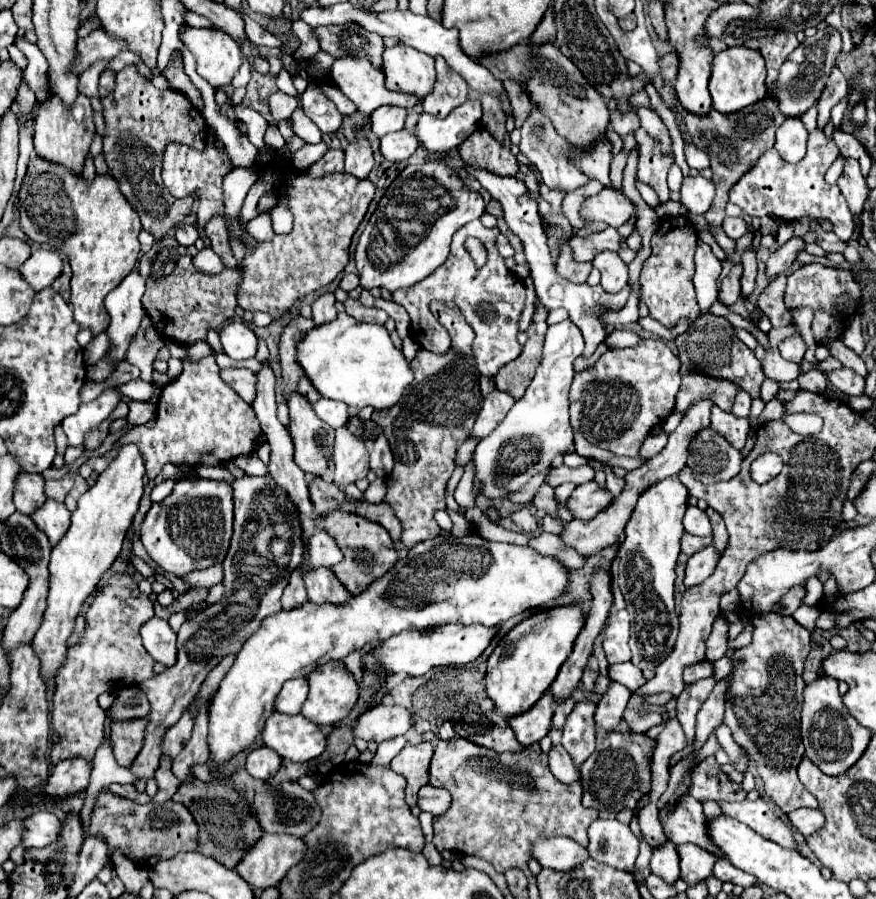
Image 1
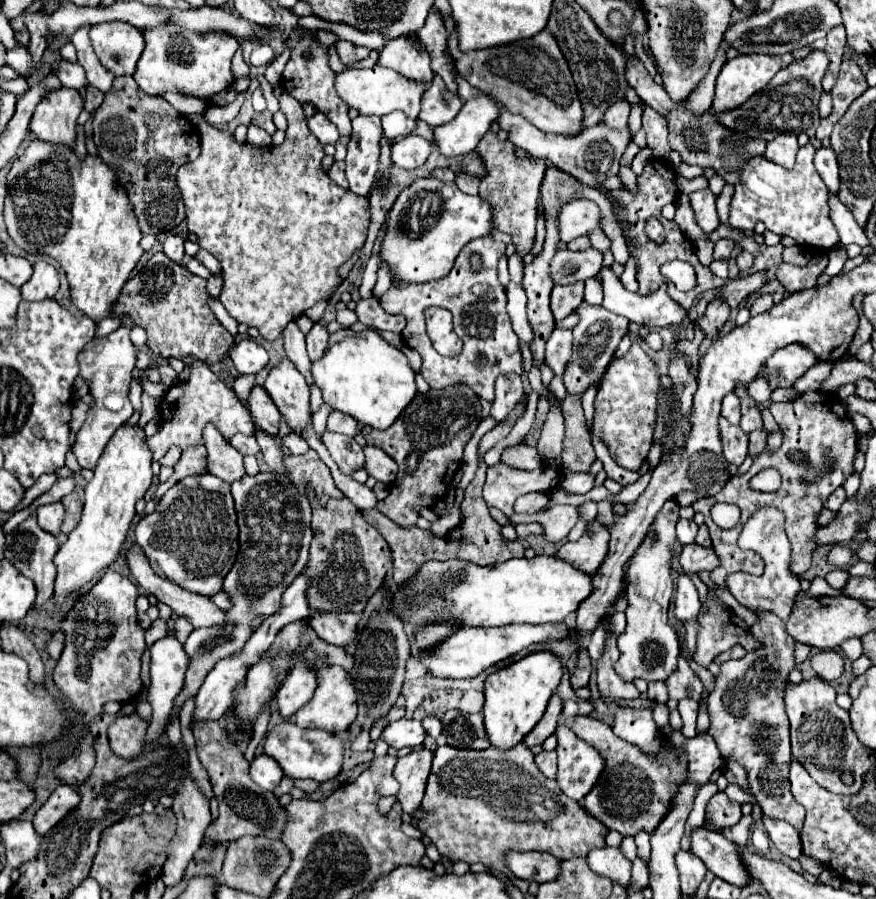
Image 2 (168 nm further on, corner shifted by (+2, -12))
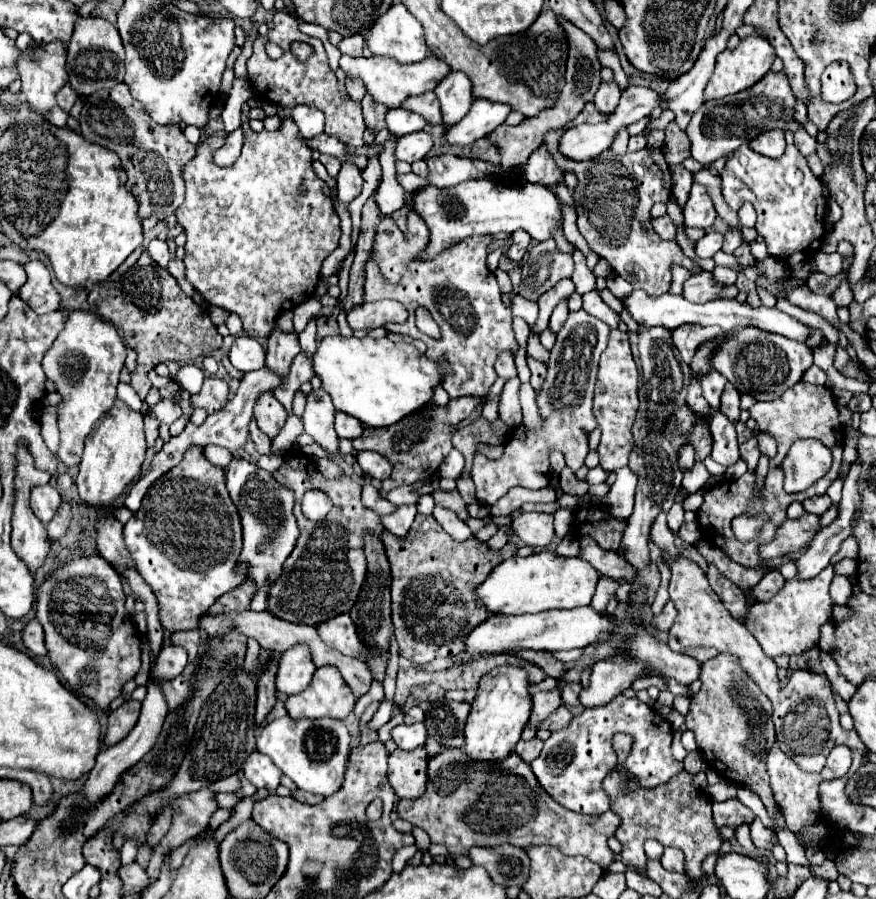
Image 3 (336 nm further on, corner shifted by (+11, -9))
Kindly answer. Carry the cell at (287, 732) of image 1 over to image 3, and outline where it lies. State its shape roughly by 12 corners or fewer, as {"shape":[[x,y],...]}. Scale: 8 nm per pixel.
{"shape":[[342,720],[264,726],[256,744],[304,792],[344,782]]}

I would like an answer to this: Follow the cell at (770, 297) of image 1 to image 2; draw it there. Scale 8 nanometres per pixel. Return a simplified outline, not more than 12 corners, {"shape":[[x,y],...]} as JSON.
{"shape":[[759,295],[749,307],[751,317],[771,309],[773,297]]}

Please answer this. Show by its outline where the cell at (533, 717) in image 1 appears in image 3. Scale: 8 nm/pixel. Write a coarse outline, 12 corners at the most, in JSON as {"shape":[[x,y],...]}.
{"shape":[[560,690],[532,694],[530,726],[562,706]]}

